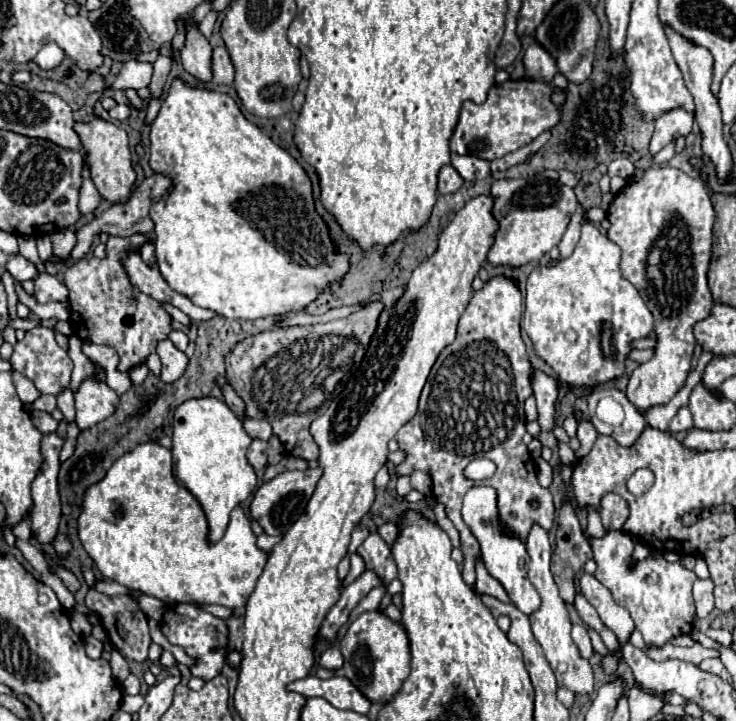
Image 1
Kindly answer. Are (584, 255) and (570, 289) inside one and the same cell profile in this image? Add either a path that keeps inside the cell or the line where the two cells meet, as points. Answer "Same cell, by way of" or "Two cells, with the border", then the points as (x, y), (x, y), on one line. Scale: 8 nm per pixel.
Same cell, by way of (581, 273)

